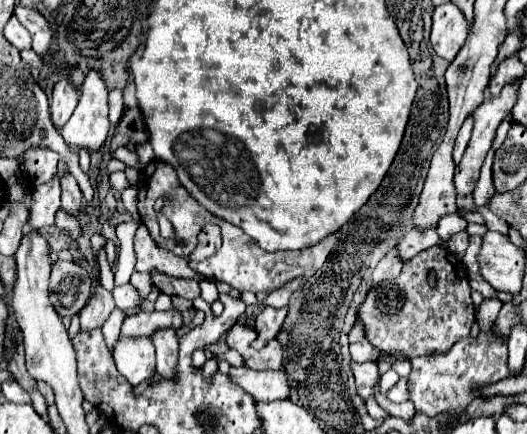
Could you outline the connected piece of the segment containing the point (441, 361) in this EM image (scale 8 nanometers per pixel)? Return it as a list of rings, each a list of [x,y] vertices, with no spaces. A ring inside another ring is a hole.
[[[493,329],[491,333],[479,333],[477,339],[467,337],[457,341],[445,355],[415,357],[411,359],[411,365],[413,369],[409,373],[409,399],[413,401],[417,411],[431,417],[439,413],[461,415],[463,409],[475,399],[471,385],[487,385],[509,377],[507,343],[503,339],[495,339]]]

